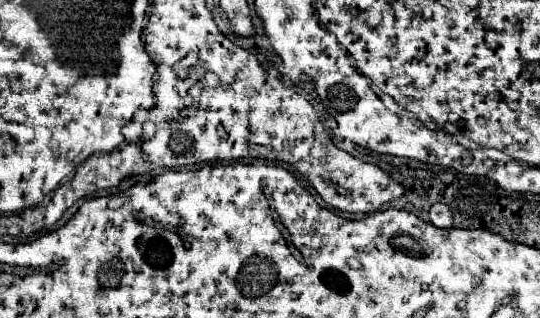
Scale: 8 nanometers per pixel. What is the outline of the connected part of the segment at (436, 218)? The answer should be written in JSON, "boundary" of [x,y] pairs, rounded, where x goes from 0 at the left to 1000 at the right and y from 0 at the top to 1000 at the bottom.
{"boundary":[[[806,638],[802,651],[798,651],[798,701],[806,708],[806,714],[839,714],[839,676],[835,676],[835,657],[824,645],[824,638]]]}

